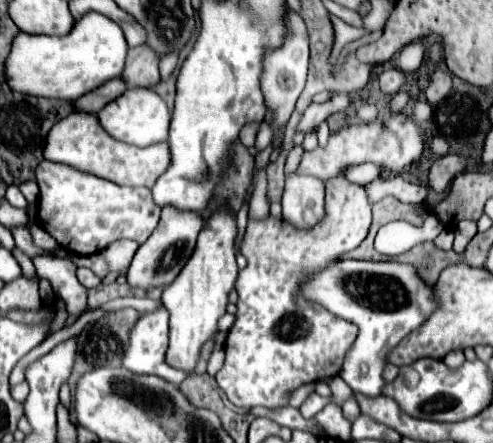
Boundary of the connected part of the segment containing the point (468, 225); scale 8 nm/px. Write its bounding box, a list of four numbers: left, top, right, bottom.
[454,220,476,252]

